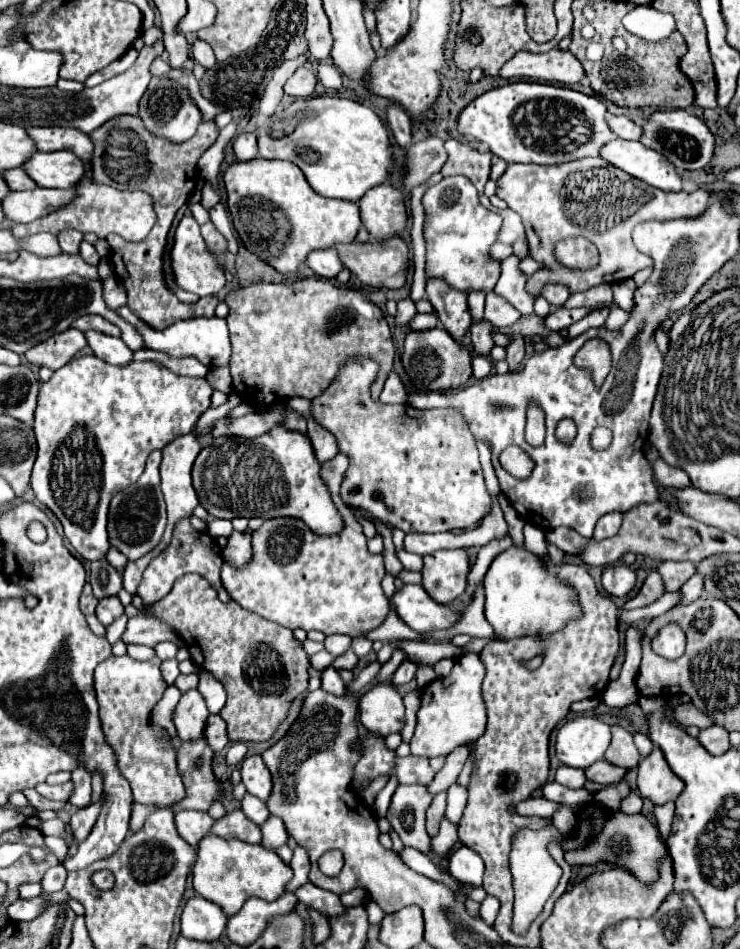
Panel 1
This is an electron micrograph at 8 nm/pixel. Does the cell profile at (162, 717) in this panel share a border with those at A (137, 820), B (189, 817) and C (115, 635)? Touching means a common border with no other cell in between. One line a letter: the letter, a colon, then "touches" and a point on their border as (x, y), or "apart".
A: apart
B: apart
C: apart

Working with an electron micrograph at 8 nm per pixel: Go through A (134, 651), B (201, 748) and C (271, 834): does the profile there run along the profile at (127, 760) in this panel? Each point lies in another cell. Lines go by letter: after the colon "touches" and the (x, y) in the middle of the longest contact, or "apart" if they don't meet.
A: touches (139, 659)
B: touches (180, 776)
C: apart

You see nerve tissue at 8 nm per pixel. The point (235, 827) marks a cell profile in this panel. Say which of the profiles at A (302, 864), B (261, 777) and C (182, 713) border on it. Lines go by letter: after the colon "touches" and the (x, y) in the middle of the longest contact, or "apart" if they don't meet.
A: apart
B: apart
C: apart

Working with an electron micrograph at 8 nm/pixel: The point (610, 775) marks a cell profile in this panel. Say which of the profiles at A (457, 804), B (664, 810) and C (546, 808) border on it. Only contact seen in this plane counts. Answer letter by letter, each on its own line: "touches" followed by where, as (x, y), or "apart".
A: apart
B: apart
C: apart

